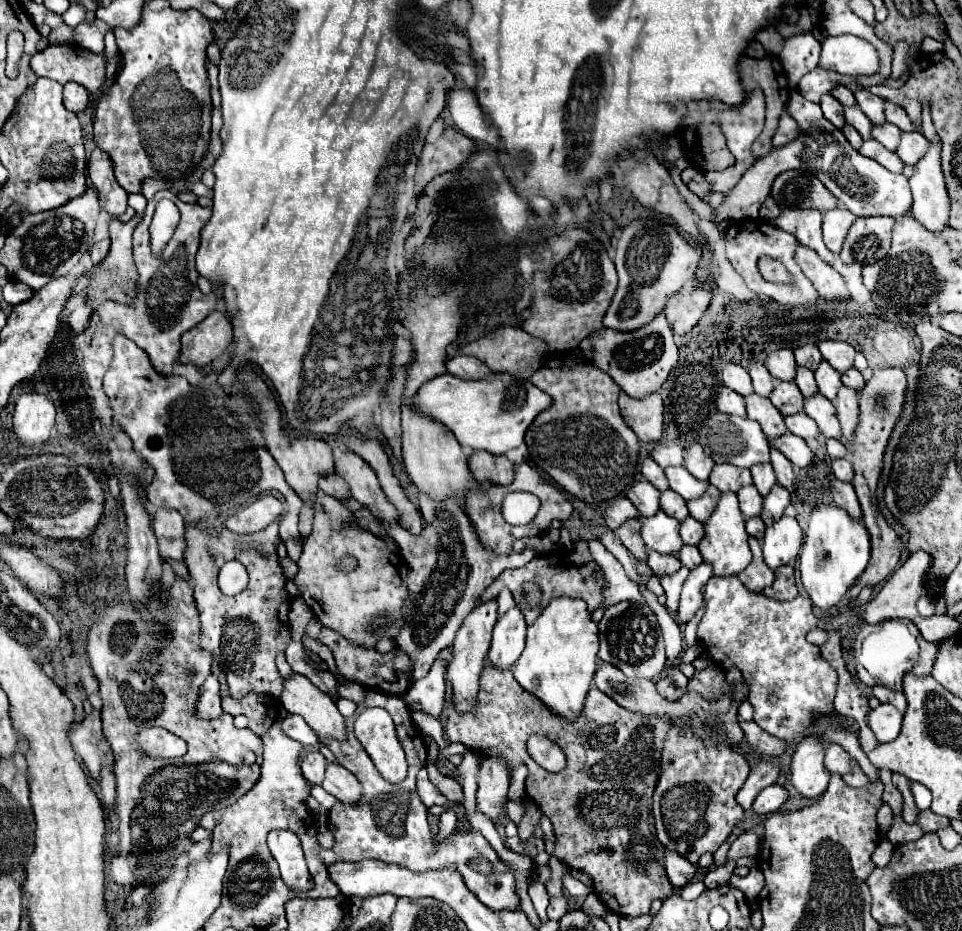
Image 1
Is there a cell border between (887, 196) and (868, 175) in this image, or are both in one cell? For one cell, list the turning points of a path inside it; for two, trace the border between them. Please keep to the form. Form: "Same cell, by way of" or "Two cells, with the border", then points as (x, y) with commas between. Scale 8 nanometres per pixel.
Same cell, by way of (882, 181)

